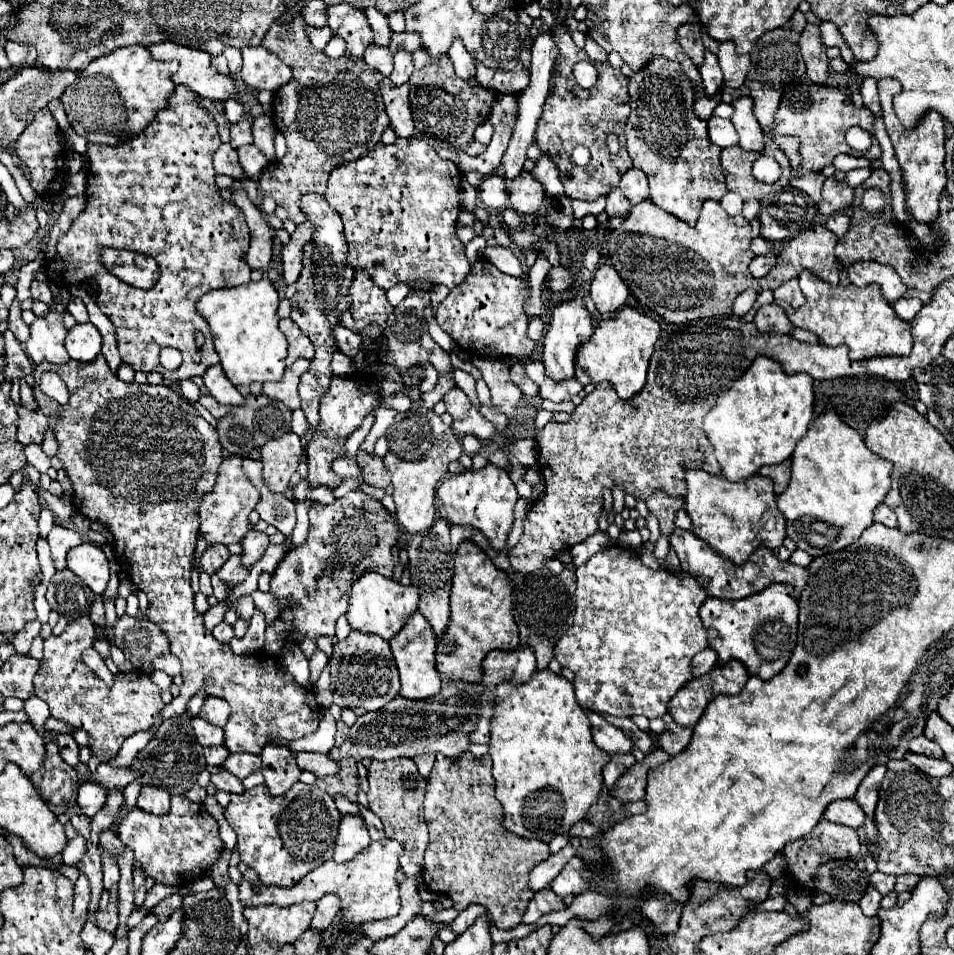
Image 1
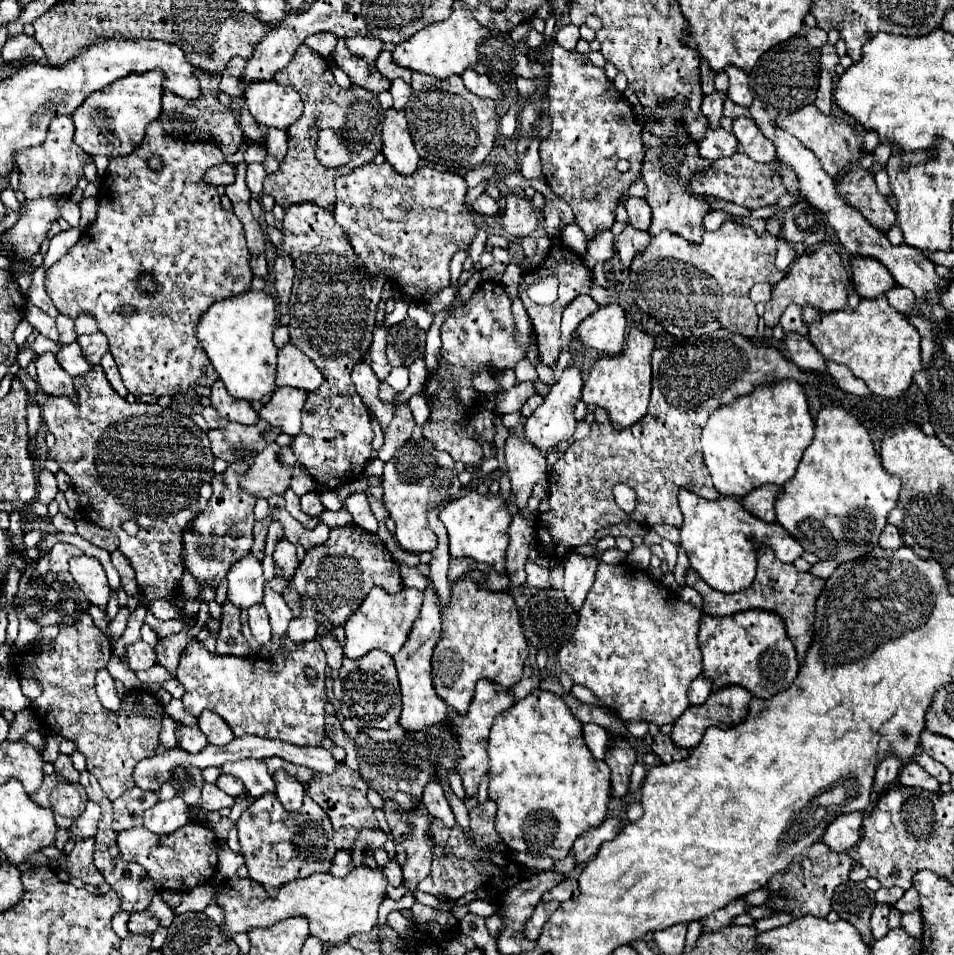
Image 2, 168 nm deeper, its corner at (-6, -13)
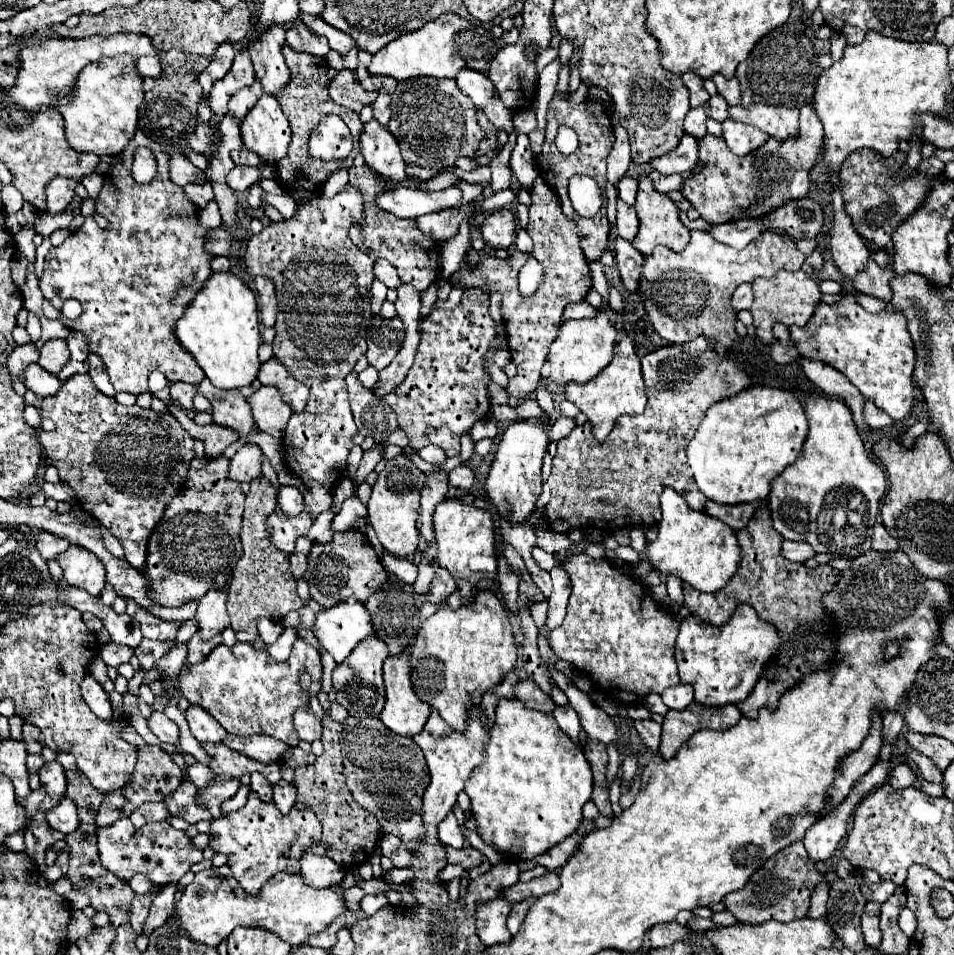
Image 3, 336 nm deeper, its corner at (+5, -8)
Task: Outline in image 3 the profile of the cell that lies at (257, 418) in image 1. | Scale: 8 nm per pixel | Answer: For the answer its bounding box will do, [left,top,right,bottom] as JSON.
[171,405,237,459]

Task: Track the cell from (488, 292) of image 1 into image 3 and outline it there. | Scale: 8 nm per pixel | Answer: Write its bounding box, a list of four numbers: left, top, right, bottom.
[385,289,495,457]

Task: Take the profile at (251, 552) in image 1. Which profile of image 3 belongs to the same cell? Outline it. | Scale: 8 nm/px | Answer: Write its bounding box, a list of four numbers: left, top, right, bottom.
[195,587,229,641]

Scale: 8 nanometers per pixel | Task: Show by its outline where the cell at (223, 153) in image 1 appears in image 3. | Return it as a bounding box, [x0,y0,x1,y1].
[169,151,201,187]

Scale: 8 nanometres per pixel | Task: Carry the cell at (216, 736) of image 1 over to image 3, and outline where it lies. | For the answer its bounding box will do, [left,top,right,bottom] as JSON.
[147,711,179,743]

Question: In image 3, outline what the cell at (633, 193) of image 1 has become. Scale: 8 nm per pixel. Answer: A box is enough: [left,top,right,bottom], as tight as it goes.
[615,201,639,241]

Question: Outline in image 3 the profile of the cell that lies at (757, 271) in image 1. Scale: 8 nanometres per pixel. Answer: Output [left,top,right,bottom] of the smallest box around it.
[731,283,753,313]

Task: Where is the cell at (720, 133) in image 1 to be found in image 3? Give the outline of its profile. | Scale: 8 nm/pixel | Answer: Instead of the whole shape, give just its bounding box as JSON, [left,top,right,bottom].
[649,135,697,175]

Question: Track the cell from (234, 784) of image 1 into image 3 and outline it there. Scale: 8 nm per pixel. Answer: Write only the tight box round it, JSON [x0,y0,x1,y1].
[163,781,211,823]

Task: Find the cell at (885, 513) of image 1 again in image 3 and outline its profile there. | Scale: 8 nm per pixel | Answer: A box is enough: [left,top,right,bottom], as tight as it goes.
[873,523,899,553]

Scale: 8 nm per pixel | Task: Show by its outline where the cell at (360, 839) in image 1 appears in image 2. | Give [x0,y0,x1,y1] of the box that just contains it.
[330,850,354,878]

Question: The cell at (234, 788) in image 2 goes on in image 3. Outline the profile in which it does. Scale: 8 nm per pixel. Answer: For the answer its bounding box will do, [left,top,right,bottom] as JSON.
[185,761,213,789]

